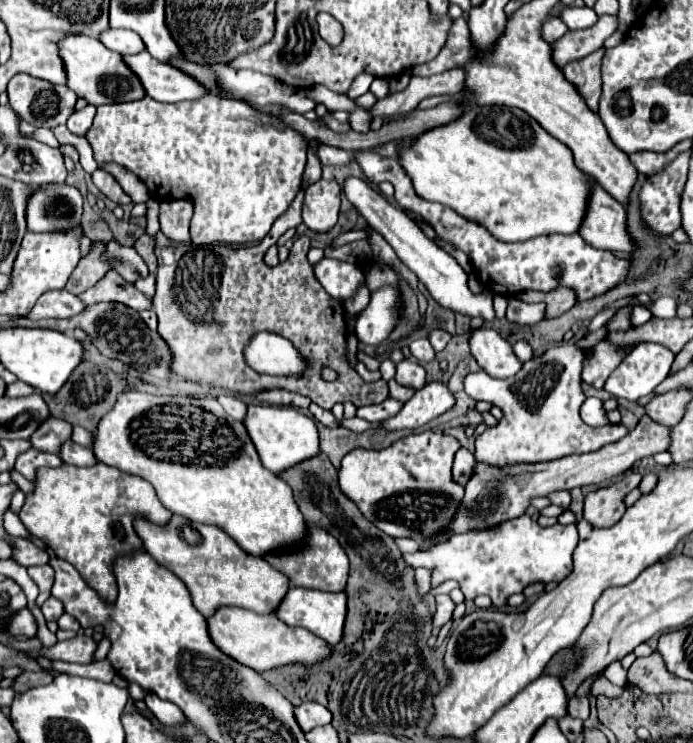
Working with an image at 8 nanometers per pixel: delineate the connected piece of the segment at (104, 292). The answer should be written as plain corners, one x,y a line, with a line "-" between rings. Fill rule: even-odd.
109,270
105,274
105,278
101,278
95,286
91,286
89,290
85,290
79,296
85,304
93,304
93,302
121,302
133,310
149,310
151,308
151,300
147,300
139,290
135,290
133,284
125,282
117,272

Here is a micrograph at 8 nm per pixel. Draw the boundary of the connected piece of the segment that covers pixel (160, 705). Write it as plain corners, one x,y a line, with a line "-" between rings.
147,694
145,704
151,710
151,714
163,724
163,726
183,726
185,716
179,706
175,706
169,700
161,700
157,694

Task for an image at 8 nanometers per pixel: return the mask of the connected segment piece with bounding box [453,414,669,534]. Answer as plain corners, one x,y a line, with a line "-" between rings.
645,414
639,420
637,428
629,432
623,440
607,444
597,452
569,454
557,460
525,464
525,466
493,468
493,466
477,464
473,478
465,486
465,502
461,504
461,514
457,516
457,526
453,526
453,534
461,534
469,528
485,528
509,518
517,518
525,512
533,496
547,496
555,490
571,490
577,486
589,486
589,484
599,484
617,478
625,474
637,460
663,452
667,450
667,446
669,446
669,428
653,422

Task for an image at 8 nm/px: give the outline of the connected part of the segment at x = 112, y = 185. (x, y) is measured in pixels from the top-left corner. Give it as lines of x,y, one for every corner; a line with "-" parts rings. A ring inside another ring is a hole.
97,168
97,170
91,174
91,178
93,178
93,184
95,184
109,200
113,200
115,204
123,206
131,203
130,197
123,192
123,188
113,180
113,176
111,176
109,172

